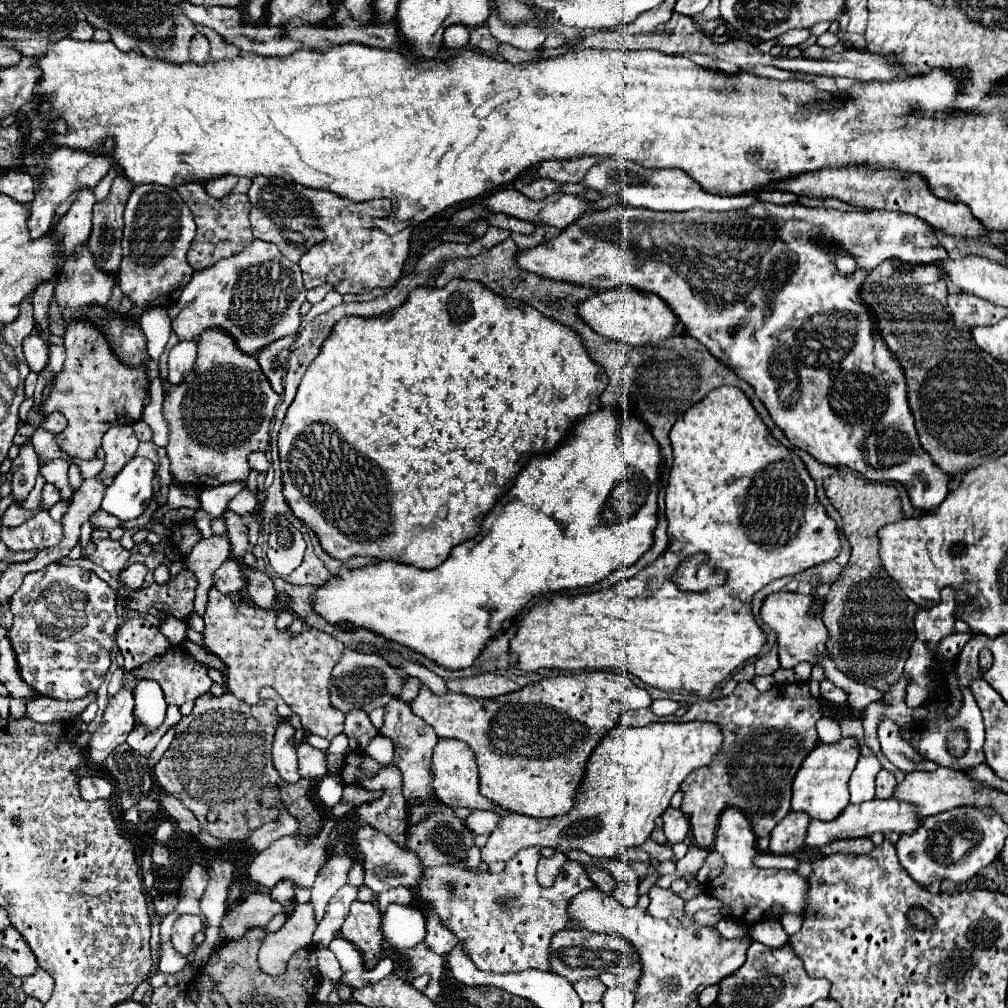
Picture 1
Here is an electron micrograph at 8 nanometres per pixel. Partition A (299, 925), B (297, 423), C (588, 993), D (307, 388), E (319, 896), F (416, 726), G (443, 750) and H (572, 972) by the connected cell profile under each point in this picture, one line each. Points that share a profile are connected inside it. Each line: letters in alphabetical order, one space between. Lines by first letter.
A
B D
C
E
F
G
H

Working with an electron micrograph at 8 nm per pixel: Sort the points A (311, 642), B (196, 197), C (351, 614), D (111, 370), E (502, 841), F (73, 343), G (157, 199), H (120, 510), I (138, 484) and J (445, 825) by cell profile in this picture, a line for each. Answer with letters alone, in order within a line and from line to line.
A
B
C
D F
E
G
H I
J

